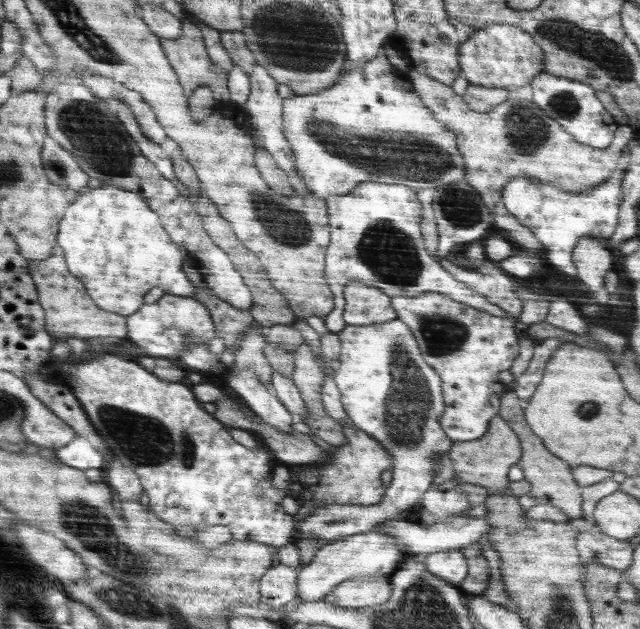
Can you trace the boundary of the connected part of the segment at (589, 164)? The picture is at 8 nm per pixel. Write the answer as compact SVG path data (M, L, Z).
M411 72L410 78L424 104L435 112L439 121L456 133L460 155L467 165L464 179L476 189L493 216L497 216L497 228L510 232L503 236L518 246L531 251L544 249L532 232L519 224L503 204L501 192L512 179L533 176L541 183L567 192L585 192L603 184L614 172L615 160L606 149L579 144L573 140L572 133L534 102L509 97L493 110L480 113L471 110L451 85L421 72Z

